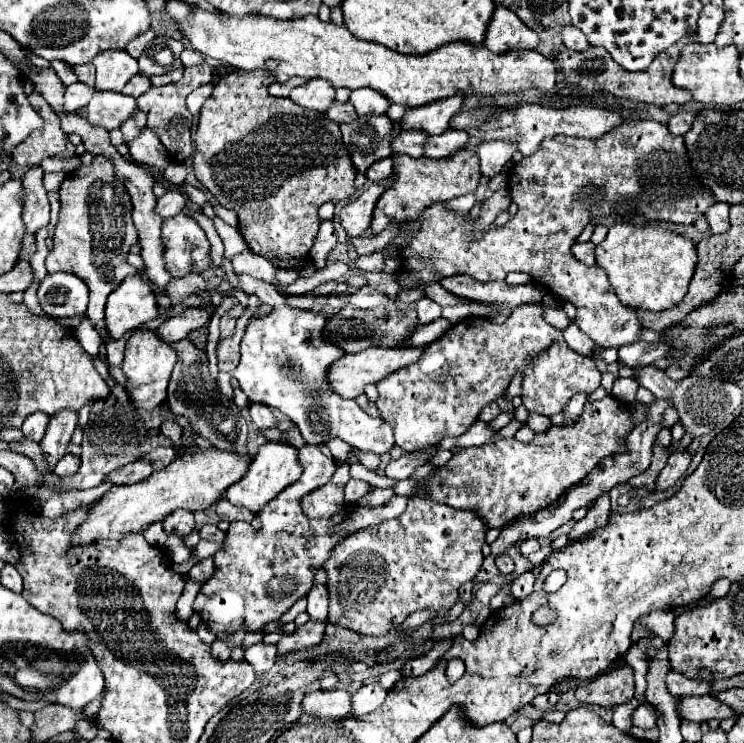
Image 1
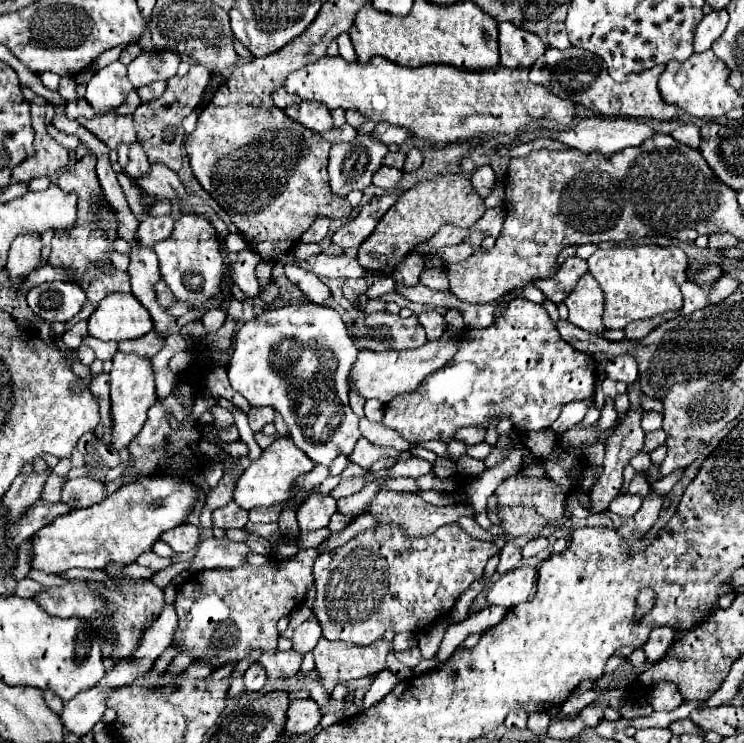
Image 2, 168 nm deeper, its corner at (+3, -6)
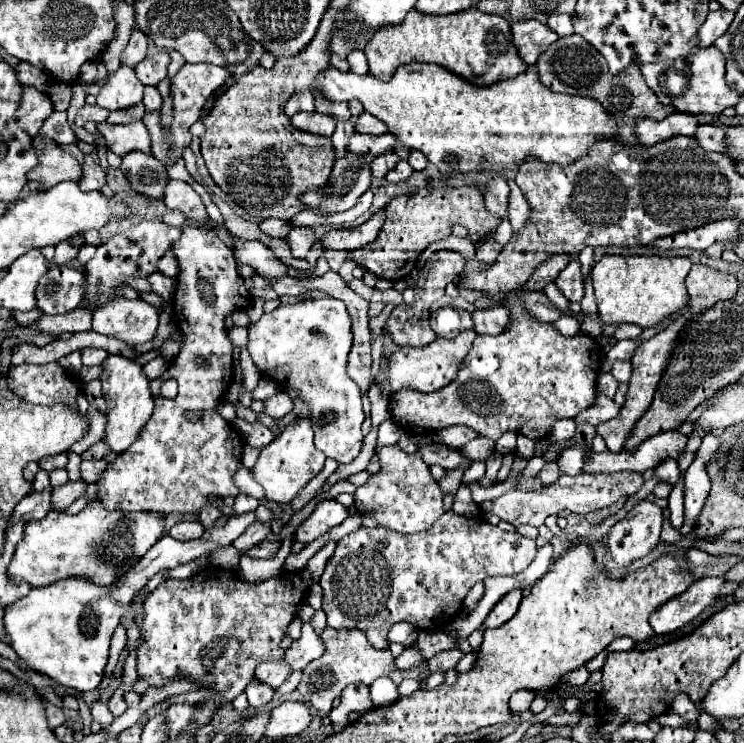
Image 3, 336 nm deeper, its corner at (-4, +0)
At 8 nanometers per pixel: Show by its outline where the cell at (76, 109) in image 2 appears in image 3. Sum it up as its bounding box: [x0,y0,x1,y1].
[76,104,108,126]

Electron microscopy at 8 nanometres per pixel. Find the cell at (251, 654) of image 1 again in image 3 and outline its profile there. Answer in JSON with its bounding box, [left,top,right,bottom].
[244,678,274,708]

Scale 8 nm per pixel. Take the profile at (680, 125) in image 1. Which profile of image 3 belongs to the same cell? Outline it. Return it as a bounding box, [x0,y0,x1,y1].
[696,124,726,152]

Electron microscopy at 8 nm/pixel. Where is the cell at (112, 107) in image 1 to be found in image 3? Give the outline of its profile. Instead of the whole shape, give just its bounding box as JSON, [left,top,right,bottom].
[96,120,150,156]

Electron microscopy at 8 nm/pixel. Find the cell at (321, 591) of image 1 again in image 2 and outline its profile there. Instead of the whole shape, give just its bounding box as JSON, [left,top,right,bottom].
[291,616,321,654]

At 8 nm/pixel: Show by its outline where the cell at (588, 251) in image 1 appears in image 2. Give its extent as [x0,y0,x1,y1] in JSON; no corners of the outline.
[535,256,587,304]

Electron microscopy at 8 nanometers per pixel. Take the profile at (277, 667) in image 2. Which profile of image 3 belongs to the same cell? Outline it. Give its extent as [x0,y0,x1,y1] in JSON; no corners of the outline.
[254,660,292,690]

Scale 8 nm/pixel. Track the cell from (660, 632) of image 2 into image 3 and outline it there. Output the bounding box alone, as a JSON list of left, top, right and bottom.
[650,576,724,634]

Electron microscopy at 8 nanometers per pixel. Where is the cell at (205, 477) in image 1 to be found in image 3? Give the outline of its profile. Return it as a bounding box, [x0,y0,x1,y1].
[8,498,166,586]

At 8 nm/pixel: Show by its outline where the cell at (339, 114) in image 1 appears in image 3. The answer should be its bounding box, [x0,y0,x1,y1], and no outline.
[348,132,396,156]

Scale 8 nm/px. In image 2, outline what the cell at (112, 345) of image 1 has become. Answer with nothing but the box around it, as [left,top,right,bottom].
[83,334,117,360]

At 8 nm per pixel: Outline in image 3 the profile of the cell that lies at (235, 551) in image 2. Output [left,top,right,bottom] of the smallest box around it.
[240,540,280,558]

